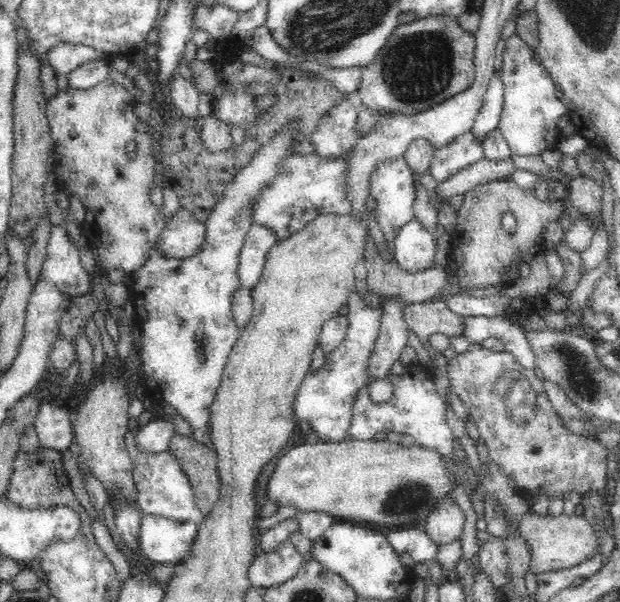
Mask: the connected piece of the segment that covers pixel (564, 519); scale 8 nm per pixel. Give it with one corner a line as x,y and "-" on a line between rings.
527,512
521,519
520,530
527,544
533,547
529,565
529,571
533,573
552,572
579,565
589,555
593,557
593,549
597,549
597,534
593,532
589,521
581,515
549,517

